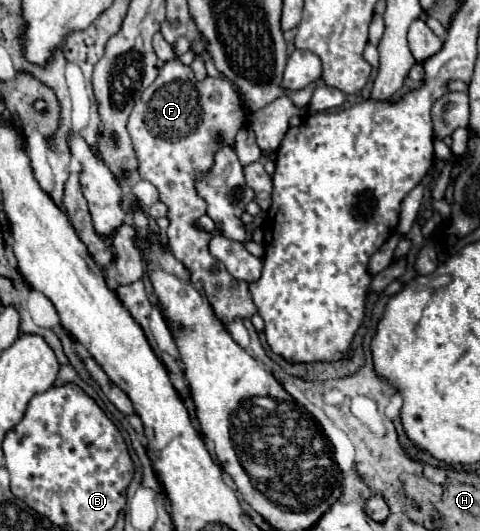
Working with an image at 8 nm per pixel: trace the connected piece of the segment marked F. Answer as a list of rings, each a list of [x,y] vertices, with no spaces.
[[[176,55],[174,59],[166,61],[156,77],[156,81],[144,89],[142,97],[136,101],[130,119],[128,119],[128,133],[132,137],[134,143],[134,151],[140,163],[140,177],[150,181],[158,191],[160,191],[160,201],[168,207],[168,219],[170,219],[170,227],[166,231],[168,243],[166,249],[190,271],[190,279],[192,281],[200,281],[202,289],[212,305],[214,315],[224,323],[230,325],[236,319],[244,319],[244,317],[252,317],[256,313],[256,307],[250,299],[248,293],[248,283],[246,281],[238,281],[234,279],[222,261],[218,261],[208,245],[212,239],[212,233],[198,229],[194,223],[198,217],[202,217],[206,213],[206,201],[198,195],[196,191],[196,181],[202,179],[214,165],[214,151],[218,151],[218,147],[228,145],[234,147],[234,139],[236,133],[242,129],[242,125],[246,125],[246,111],[242,109],[240,97],[234,91],[234,87],[226,81],[226,79],[214,79],[214,77],[206,77],[206,79],[196,79],[194,71],[184,65],[180,61],[180,57]]]

